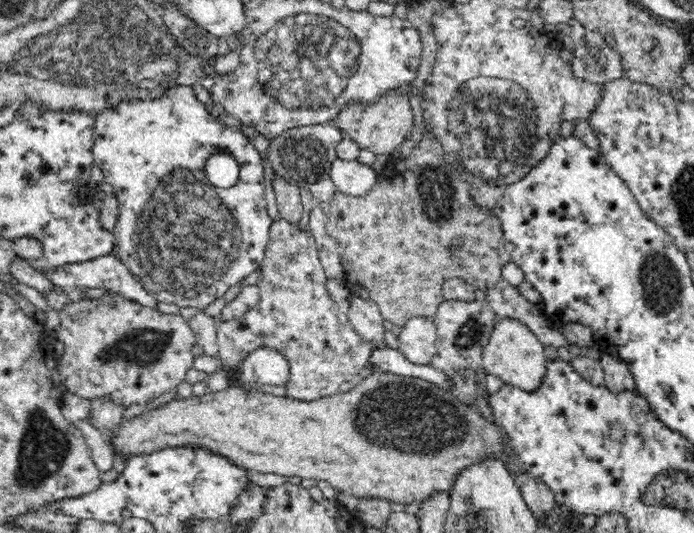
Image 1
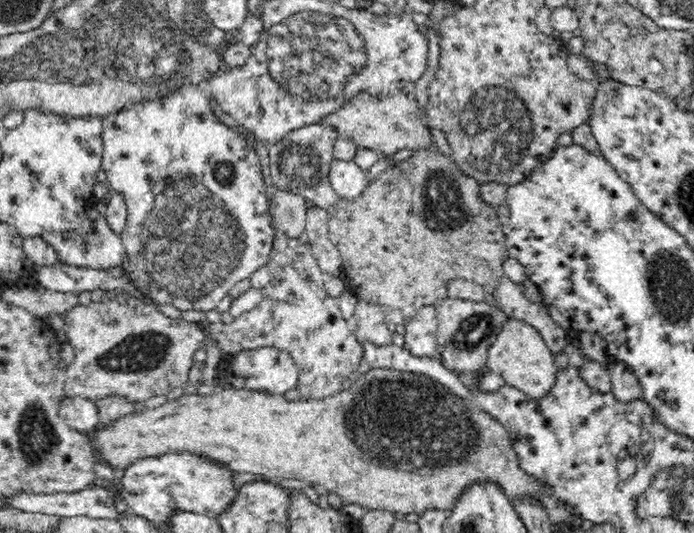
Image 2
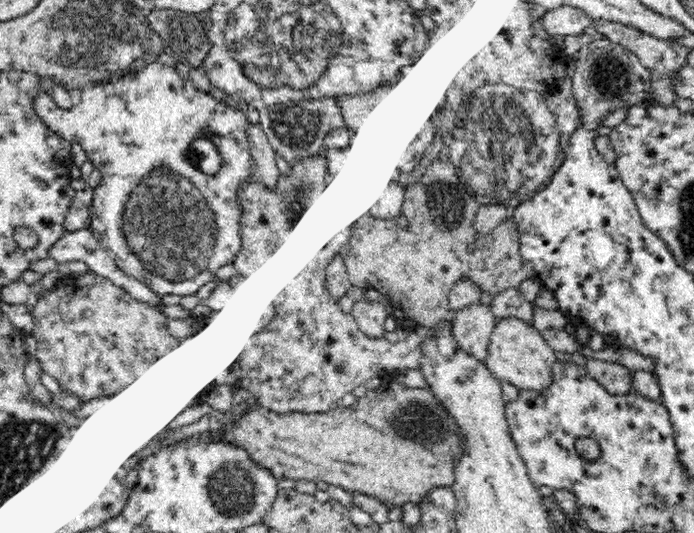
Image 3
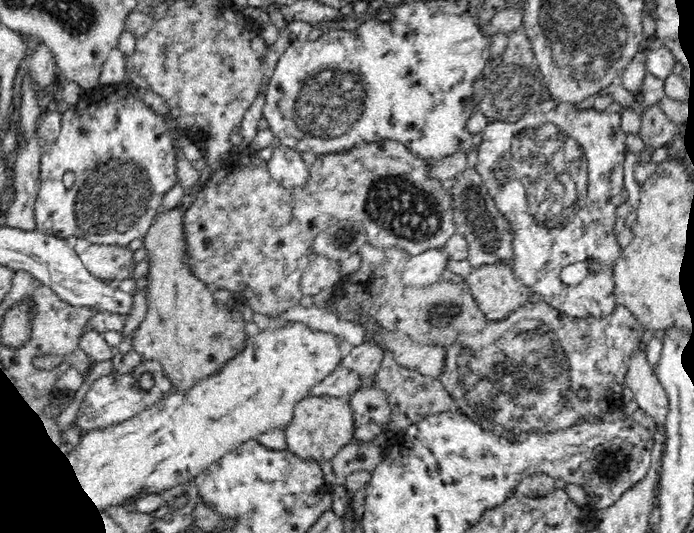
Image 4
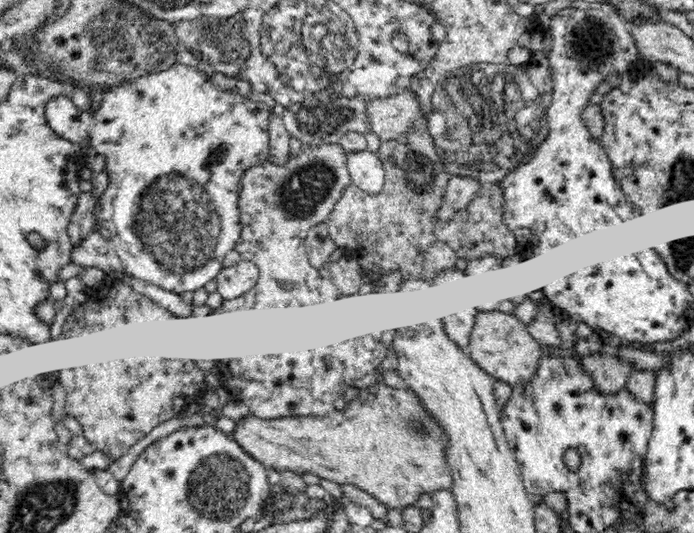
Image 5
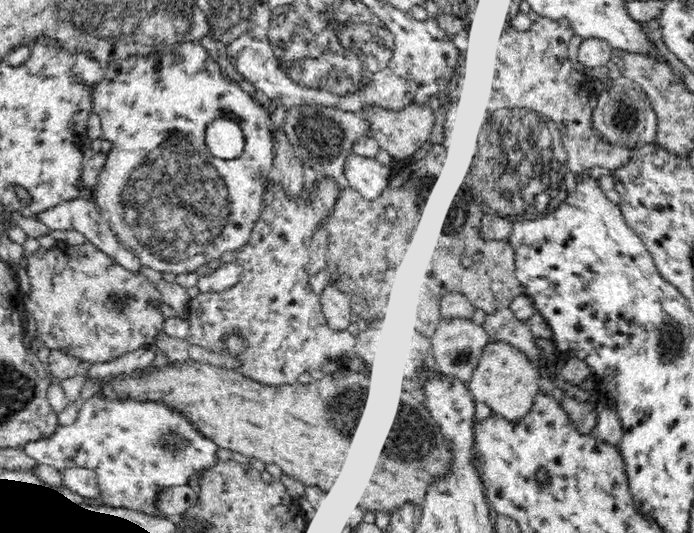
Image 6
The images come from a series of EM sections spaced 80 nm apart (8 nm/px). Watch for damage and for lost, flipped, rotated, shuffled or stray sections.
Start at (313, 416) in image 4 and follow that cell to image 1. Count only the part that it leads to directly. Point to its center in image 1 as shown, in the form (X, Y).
(515, 354)

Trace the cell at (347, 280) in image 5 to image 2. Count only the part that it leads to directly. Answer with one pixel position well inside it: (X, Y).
(370, 321)

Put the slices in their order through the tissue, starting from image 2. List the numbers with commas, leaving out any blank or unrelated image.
2, 1, 6, 3, 5, 4

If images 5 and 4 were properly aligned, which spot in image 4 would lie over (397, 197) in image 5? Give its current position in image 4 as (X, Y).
(409, 302)

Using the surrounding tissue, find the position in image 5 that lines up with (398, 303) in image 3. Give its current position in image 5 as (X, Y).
(376, 268)

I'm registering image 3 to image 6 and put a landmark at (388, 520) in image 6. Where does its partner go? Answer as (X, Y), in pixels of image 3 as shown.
(423, 514)

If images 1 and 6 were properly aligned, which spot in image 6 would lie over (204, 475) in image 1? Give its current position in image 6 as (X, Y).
(158, 439)

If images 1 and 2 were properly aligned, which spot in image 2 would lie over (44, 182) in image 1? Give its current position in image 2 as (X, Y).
(50, 184)

